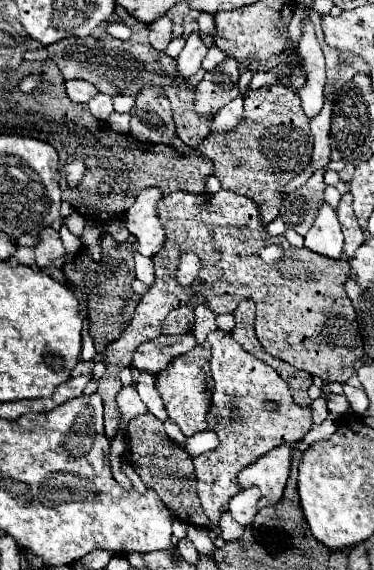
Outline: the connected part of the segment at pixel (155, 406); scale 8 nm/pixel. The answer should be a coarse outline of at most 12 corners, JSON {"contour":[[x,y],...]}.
{"contour":[[140,372],[136,384],[142,402],[164,422],[162,406],[154,376]]}

